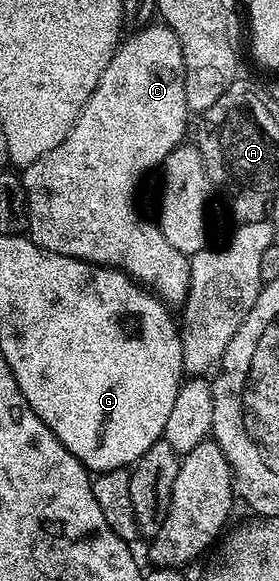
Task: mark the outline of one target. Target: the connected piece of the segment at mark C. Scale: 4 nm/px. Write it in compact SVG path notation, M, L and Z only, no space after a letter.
M151 22L144 28L131 31L119 43L114 52L112 62L108 62L108 66L104 70L104 74L100 78L92 98L88 98L84 110L76 118L68 138L64 138L64 142L60 142L60 146L56 146L56 150L44 154L44 158L40 158L21 173L22 184L26 187L26 201L28 202L28 239L33 244L49 252L87 260L90 264L102 264L105 268L118 268L138 281L139 284L145 286L154 295L160 297L167 306L181 306L186 303L186 295L190 289L190 261L187 256L180 254L180 250L176 250L176 246L168 246L164 234L160 234L157 223L153 219L141 220L138 217L138 187L141 186L142 179L153 168L155 171L165 162L173 148L177 148L179 144L187 139L186 123L192 119L192 113L188 105L186 105L186 95L184 94L185 73L184 54L180 50L180 42L169 26L161 22Z

